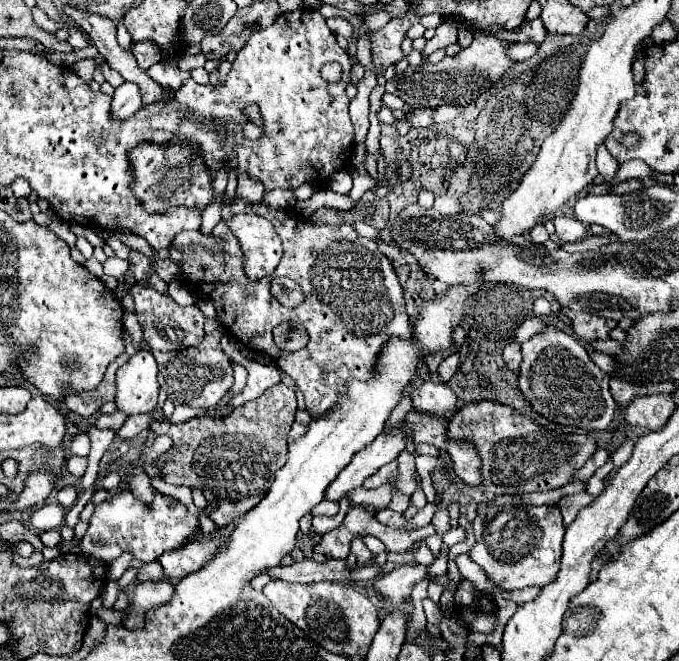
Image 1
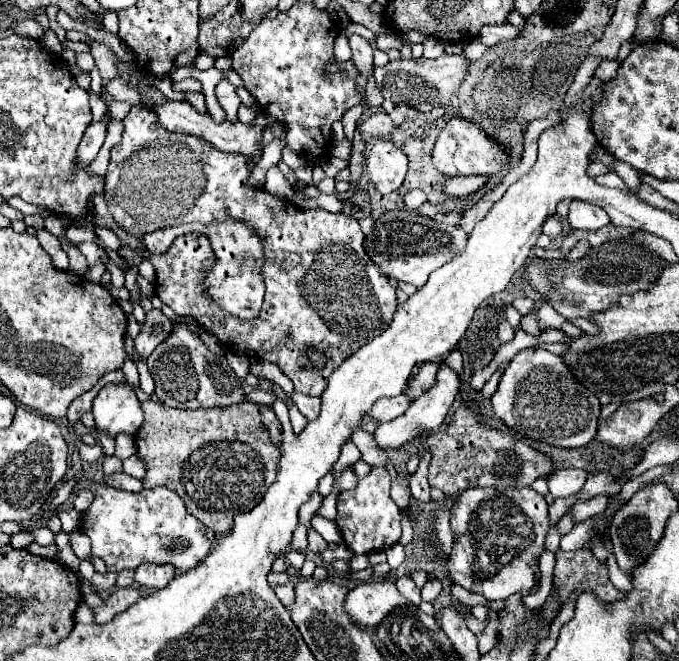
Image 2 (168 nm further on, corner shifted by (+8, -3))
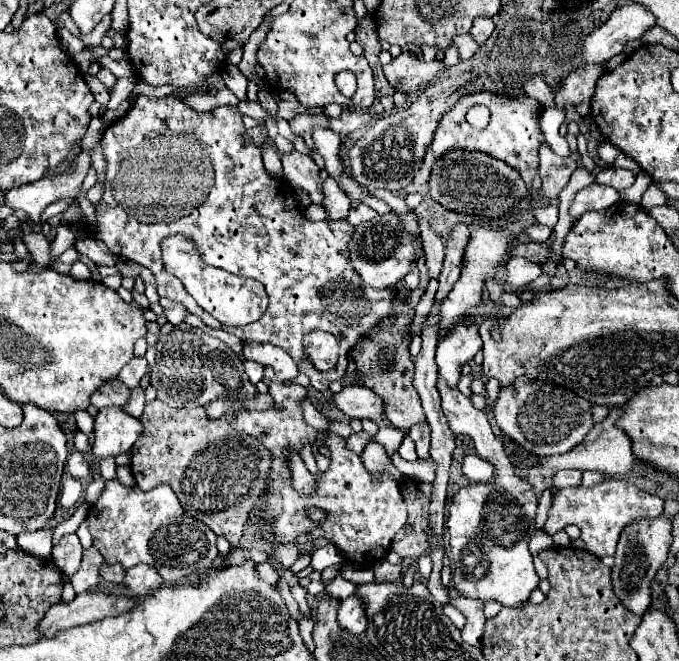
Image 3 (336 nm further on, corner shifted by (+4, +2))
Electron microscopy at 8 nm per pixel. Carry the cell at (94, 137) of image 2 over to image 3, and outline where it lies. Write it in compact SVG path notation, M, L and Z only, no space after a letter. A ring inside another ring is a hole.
M81 148L81 152L71 160L67 170L5 192L5 206L13 210L23 210L35 224L41 224L39 214L47 204L61 198L79 196L81 184L89 168L91 168L91 154L85 148Z

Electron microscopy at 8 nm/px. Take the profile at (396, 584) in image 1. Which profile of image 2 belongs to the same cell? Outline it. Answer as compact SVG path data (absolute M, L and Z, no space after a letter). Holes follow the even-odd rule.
M373 579L369 583L359 583L345 597L345 611L349 619L361 627L375 627L381 623L381 617L389 615L393 607L401 607L401 603L409 603L395 587L395 583L387 579Z

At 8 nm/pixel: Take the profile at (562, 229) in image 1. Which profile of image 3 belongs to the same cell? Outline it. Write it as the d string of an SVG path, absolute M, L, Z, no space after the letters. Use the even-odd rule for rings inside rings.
M543 206L543 208L539 208L539 210L535 210L537 214L537 222L539 224L545 224L545 226L549 226L549 228L553 228L555 224L557 224L557 206Z

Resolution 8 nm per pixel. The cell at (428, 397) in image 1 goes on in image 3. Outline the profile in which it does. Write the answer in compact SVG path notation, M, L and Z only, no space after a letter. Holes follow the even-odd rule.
M347 386L333 396L335 406L351 418L369 418L373 422L385 420L385 402L381 396L365 386Z

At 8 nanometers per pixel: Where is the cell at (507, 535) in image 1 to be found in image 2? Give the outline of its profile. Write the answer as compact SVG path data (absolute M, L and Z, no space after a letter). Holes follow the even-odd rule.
M475 487L461 491L451 507L451 531L453 549L447 559L449 575L455 585L467 591L479 593L485 599L507 599L513 593L531 591L539 581L539 557L545 551L545 535L549 531L547 503L543 495L529 487L507 487L499 491L497 487Z

